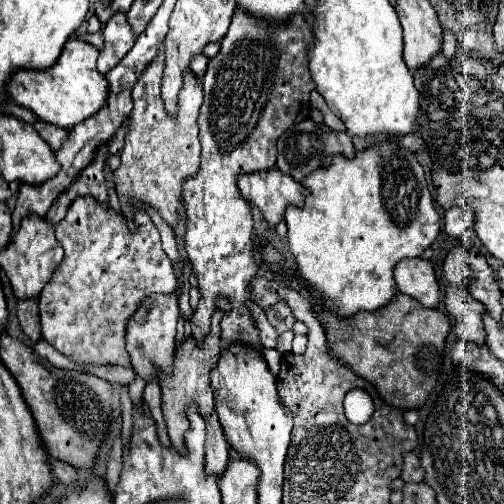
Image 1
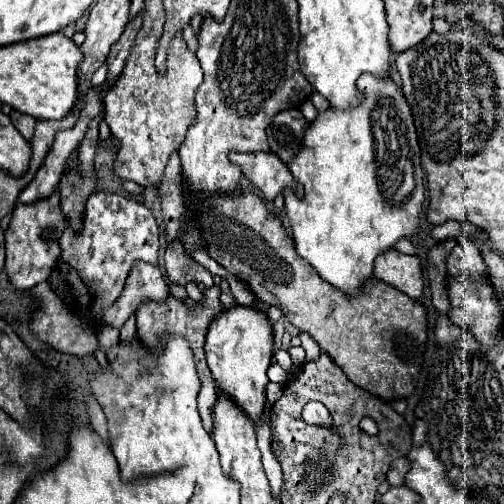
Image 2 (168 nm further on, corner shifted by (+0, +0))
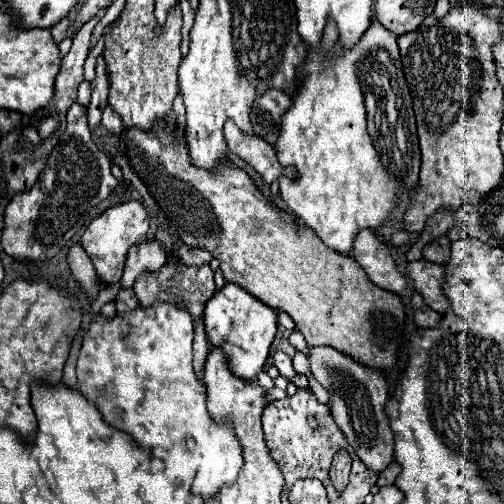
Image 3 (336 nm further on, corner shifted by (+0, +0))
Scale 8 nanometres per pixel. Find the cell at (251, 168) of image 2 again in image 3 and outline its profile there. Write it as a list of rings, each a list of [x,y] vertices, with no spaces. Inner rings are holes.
[[[233,120],[225,122],[225,140],[231,152],[235,152],[239,158],[249,162],[267,184],[277,180],[281,176],[281,164],[277,162],[275,150],[271,144],[261,140],[259,136],[247,136],[243,134]]]

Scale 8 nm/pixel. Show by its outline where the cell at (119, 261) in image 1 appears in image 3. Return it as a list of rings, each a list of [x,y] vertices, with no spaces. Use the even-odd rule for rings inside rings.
[[[129,200],[125,204],[117,204],[109,210],[105,210],[101,216],[97,216],[87,226],[81,244],[83,244],[85,252],[89,254],[93,266],[97,270],[97,276],[103,284],[121,280],[121,272],[123,272],[123,266],[127,260],[129,248],[137,242],[143,242],[147,238],[147,230],[149,230],[149,216],[147,216],[147,210],[143,208],[143,204],[137,200]]]

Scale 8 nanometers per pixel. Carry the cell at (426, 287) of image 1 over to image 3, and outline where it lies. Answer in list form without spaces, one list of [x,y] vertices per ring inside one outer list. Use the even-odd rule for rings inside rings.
[[[365,228],[357,232],[351,256],[365,270],[369,280],[377,284],[379,288],[395,292],[395,294],[405,290],[405,278],[397,270],[395,260],[389,254],[389,246],[379,242],[373,230]]]

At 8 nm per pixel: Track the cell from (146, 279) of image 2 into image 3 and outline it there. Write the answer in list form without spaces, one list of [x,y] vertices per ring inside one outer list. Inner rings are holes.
[[[145,240],[141,244],[133,244],[129,248],[125,272],[121,278],[121,286],[129,288],[133,286],[135,278],[141,272],[157,272],[167,262],[167,252],[161,242],[157,240]]]

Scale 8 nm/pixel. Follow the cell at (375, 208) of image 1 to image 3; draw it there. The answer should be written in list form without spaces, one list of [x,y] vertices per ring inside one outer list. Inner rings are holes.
[[[375,18],[371,20],[367,32],[357,40],[355,46],[349,50],[339,50],[337,52],[337,42],[339,42],[339,32],[333,20],[327,20],[321,46],[311,48],[307,52],[305,64],[297,68],[299,74],[303,74],[301,82],[297,84],[297,92],[291,98],[289,110],[281,116],[281,130],[279,138],[275,144],[277,158],[283,166],[293,166],[297,170],[297,178],[279,178],[281,186],[281,198],[285,204],[309,226],[315,230],[315,234],[333,250],[341,254],[349,254],[353,246],[353,236],[361,228],[379,228],[393,210],[393,202],[397,200],[395,192],[411,190],[415,186],[415,180],[419,178],[419,148],[417,148],[417,138],[415,138],[415,128],[413,132],[407,134],[407,148],[373,148],[373,140],[369,140],[367,131],[366,110],[363,103],[364,97],[357,78],[357,60],[373,48],[373,44],[381,44],[381,48],[390,54],[391,59],[397,60],[397,64],[402,64],[397,44],[398,37],[389,32],[383,24],[379,24]]]

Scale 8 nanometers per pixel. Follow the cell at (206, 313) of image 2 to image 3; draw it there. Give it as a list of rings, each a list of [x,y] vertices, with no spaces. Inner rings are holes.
[[[167,262],[167,264],[161,266],[159,272],[143,272],[135,280],[133,290],[135,290],[141,306],[149,306],[155,300],[163,300],[163,302],[173,302],[177,306],[185,306],[191,312],[193,322],[195,322],[195,340],[193,340],[193,346],[195,346],[195,374],[197,374],[197,378],[201,378],[203,376],[203,364],[205,364],[205,358],[207,358],[207,352],[209,352],[209,340],[207,340],[205,328],[203,328],[203,306],[215,294],[213,270],[207,264],[185,266],[181,262],[177,262],[177,264]]]

